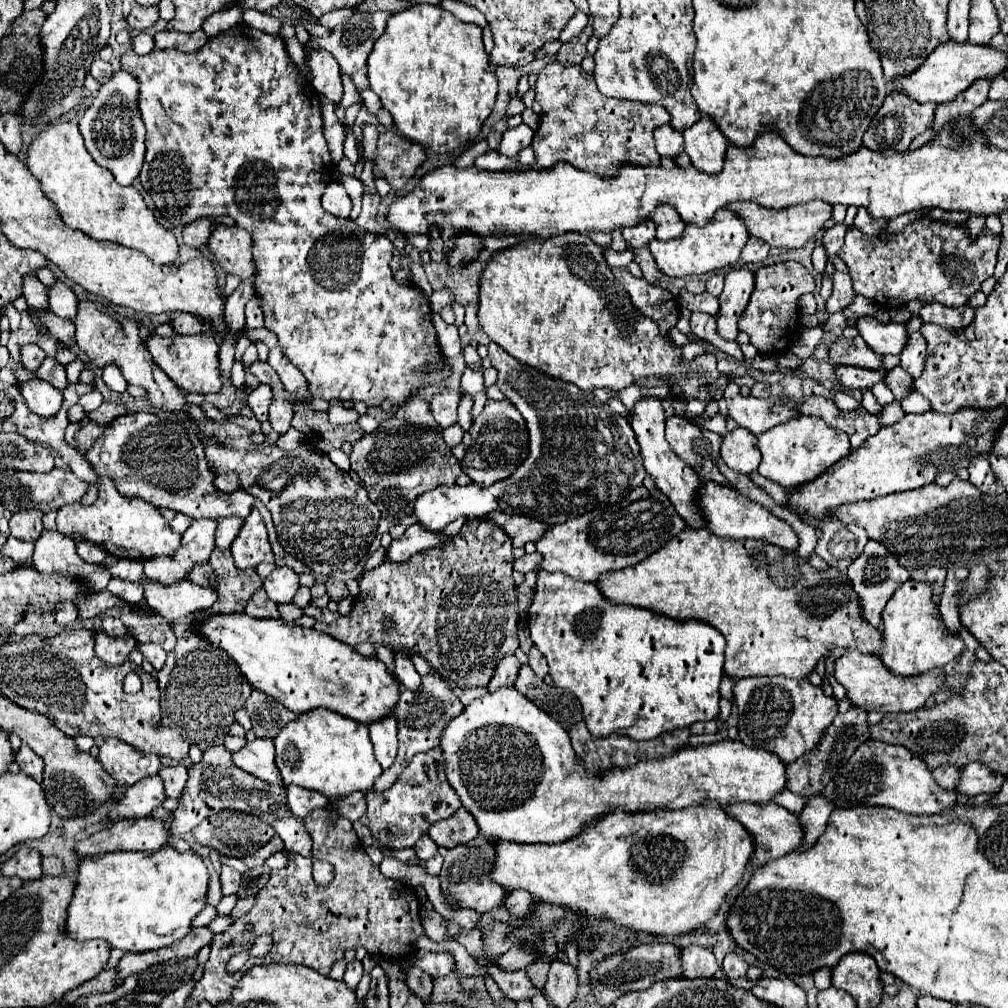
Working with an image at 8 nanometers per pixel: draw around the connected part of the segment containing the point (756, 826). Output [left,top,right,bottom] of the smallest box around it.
[723,803,803,867]

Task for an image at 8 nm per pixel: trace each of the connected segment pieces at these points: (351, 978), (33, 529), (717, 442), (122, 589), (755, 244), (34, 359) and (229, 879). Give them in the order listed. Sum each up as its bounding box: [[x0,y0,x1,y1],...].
[[343,959,363,989],[9,511,43,541],[692,421,722,463],[107,578,143,603],[741,237,769,263],[21,345,45,369],[221,867,241,895]]

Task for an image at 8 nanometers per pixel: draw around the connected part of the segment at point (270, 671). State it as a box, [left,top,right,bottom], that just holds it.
[199,613,399,725]

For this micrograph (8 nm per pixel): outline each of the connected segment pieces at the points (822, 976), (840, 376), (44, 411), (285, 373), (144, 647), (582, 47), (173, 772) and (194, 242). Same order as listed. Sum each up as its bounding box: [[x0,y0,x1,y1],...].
[[813,969,831,989],[835,367,883,389],[21,379,63,417],[267,347,311,401],[138,643,167,671],[557,25,591,65],[159,765,187,797],[183,219,211,247]]

